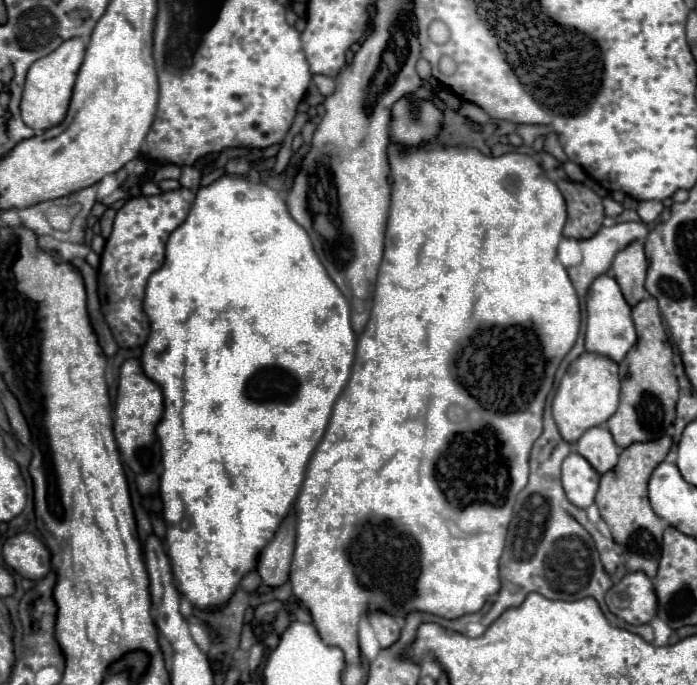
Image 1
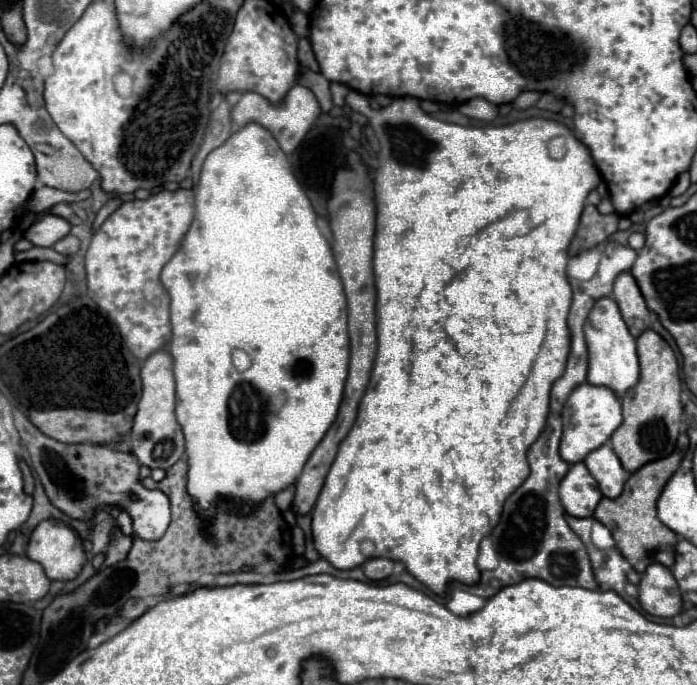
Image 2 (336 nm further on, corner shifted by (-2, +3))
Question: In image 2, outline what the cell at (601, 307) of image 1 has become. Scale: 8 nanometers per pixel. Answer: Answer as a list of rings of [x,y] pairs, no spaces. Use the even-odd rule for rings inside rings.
[[[604,296],[594,302],[584,326],[584,334],[586,334],[588,354],[590,354],[586,382],[594,386],[608,386],[618,396],[622,396],[628,388],[632,388],[638,382],[640,368],[638,368],[636,340],[632,338],[626,322],[622,320],[620,308],[614,298]]]

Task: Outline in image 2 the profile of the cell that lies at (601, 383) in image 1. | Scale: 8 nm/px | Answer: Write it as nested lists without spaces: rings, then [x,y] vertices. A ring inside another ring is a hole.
[[[588,382],[576,386],[576,390],[572,390],[562,410],[564,434],[560,440],[560,456],[568,464],[582,462],[588,452],[610,440],[612,432],[620,426],[620,422],[622,422],[622,406],[614,390],[610,390],[608,386],[594,386]]]

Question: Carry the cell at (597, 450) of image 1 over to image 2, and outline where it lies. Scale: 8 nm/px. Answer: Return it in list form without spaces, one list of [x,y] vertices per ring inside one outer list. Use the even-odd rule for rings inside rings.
[[[608,444],[592,450],[586,456],[584,464],[588,466],[590,474],[596,478],[600,492],[606,498],[616,498],[622,492],[622,486],[628,478],[628,472],[620,466],[620,460],[616,458],[614,450]]]

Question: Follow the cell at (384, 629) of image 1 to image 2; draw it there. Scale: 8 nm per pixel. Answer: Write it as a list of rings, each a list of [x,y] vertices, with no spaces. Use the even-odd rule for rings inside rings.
[[[370,558],[362,566],[366,578],[372,580],[372,582],[386,580],[392,574],[392,568],[394,568],[394,562],[388,560],[388,558]]]

